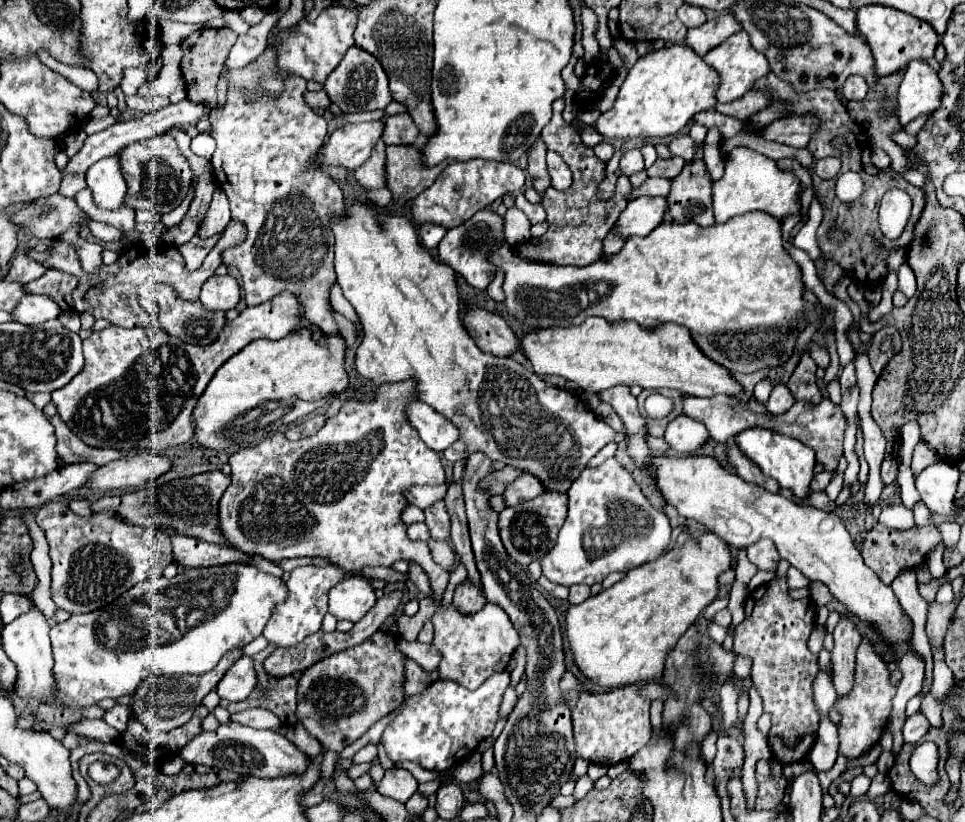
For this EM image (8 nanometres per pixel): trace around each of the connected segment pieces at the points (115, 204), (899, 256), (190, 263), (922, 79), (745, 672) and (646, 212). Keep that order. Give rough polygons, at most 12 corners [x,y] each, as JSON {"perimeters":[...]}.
{"perimeters":[[[120,156],[98,160],[86,172],[98,208],[124,206]],[[900,246],[886,256],[888,272],[896,272],[906,262],[908,246]],[[194,236],[180,246],[188,270],[198,270],[214,244],[222,238],[208,240]],[[912,60],[896,94],[904,128],[942,98],[938,74]],[[736,656],[734,673],[740,677],[751,676],[751,660]],[[630,200],[614,224],[624,240],[648,236],[664,218],[666,200]]]}

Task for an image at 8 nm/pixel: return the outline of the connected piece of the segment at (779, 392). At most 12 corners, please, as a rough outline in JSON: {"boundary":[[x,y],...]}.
{"boundary":[[776,386],[766,410],[770,414],[786,412],[796,400],[786,386]]}

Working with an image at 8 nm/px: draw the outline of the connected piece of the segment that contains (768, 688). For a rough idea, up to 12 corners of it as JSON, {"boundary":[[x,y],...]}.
{"boundary":[[786,578],[754,592],[734,632],[772,716],[782,764],[808,756],[820,724],[806,642],[816,608]]}

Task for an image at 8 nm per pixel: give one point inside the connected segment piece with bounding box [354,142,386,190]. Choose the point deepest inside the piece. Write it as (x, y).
(370, 175)

